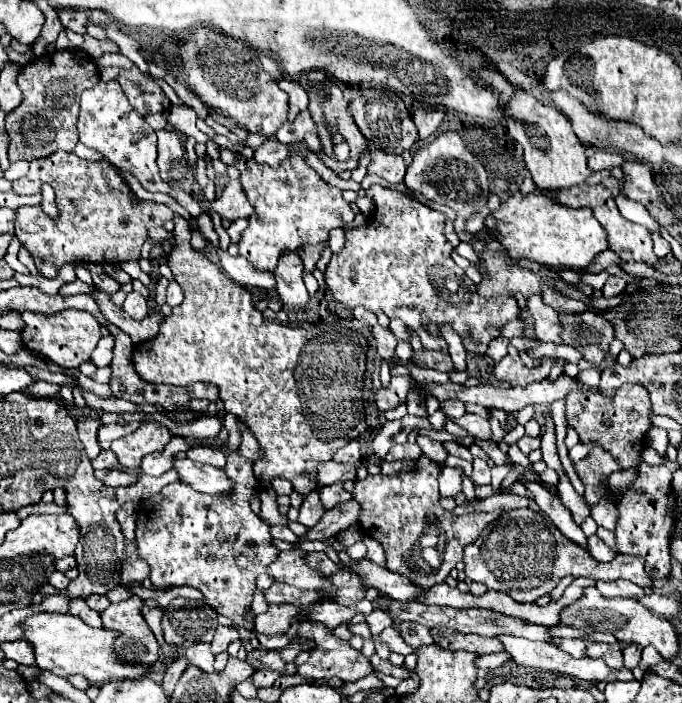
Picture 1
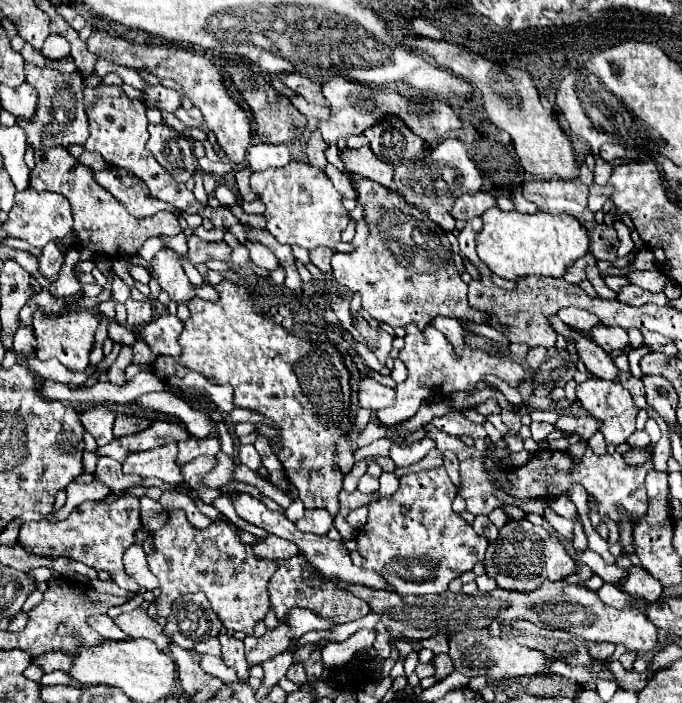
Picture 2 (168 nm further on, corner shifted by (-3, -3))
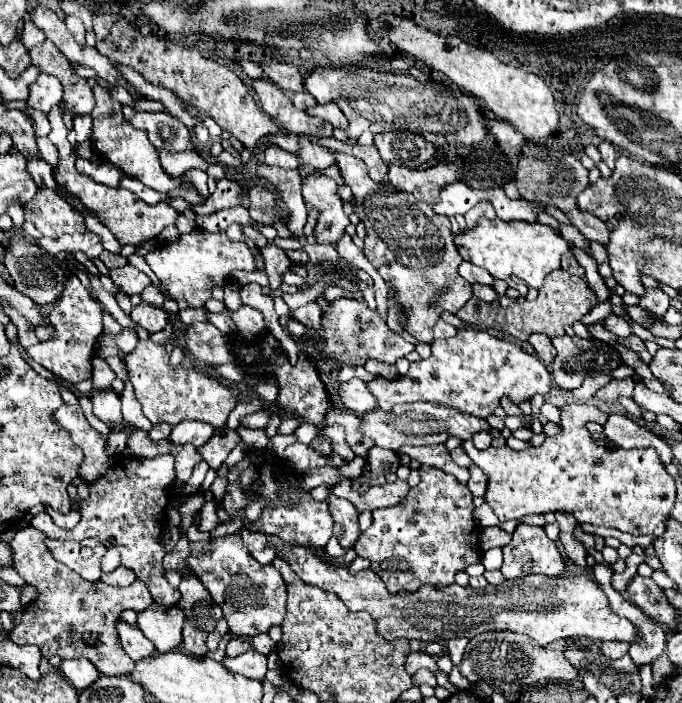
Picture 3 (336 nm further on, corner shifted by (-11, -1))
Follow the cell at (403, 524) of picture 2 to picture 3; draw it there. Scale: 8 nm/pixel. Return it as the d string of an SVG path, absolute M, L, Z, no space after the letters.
M422 466L420 478L420 484L410 488L400 504L372 512L372 526L362 532L354 546L358 556L372 562L370 568L392 592L416 590L424 582L448 586L454 582L456 572L480 562L480 528L474 520L470 490L450 474L432 466Z

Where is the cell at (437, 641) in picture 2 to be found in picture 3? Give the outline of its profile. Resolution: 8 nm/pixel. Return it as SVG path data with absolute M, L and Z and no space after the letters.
M452 638L446 642L446 650L448 650L448 656L452 658L454 664L458 664L462 660L462 654L468 646L468 638Z

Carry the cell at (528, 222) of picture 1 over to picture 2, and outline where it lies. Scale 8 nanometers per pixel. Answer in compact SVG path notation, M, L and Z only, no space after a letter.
M500 208L484 212L484 230L478 234L476 242L480 260L506 280L516 280L528 274L560 278L590 250L588 230L570 214L522 214L518 210L504 212Z

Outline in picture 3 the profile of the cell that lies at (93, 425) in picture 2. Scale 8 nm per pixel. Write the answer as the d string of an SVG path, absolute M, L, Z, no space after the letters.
M94 390L92 392L92 404L94 404L94 416L100 418L106 424L112 422L124 422L120 412L120 398L114 390Z

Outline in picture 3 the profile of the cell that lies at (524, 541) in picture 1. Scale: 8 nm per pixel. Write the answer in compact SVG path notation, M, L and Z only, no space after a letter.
M518 524L512 540L504 546L504 578L520 578L528 574L560 576L564 558L556 544L546 536L544 528Z

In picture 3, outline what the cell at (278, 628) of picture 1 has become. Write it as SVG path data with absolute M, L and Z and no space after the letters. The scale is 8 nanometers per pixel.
M250 648L248 652L236 656L236 658L224 658L222 666L232 672L232 674L242 674L246 678L254 678L254 680L262 680L266 676L266 656L254 652L254 648Z

